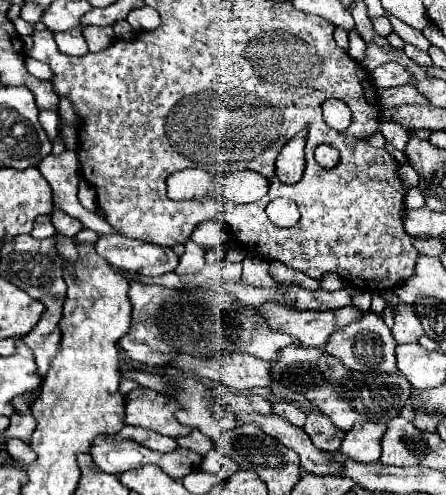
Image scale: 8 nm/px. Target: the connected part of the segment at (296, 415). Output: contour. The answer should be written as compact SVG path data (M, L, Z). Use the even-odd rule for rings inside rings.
M275 402L273 408L271 408L273 414L285 418L287 422L295 424L295 426L303 426L305 424L305 412L301 408L297 408L295 404L289 404L289 402Z

